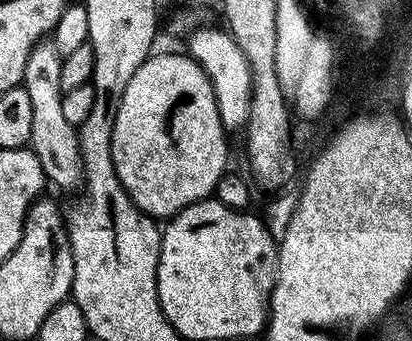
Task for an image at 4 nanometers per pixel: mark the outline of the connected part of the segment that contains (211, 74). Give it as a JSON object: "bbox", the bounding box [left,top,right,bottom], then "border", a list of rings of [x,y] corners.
{"bbox":[185,27,251,133],"border":[[[199,27],[192,33],[185,51],[199,63],[201,69],[207,74],[223,126],[231,133],[242,132],[247,126],[249,117],[251,74],[249,73],[249,61],[245,61],[245,53],[241,53],[235,38],[223,29],[218,31],[215,27]]]}

